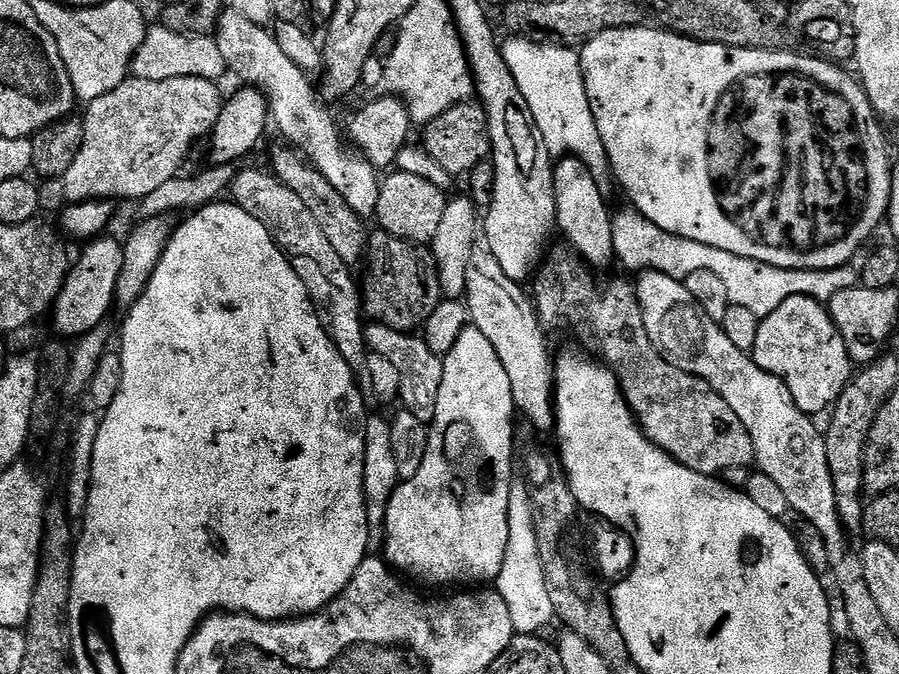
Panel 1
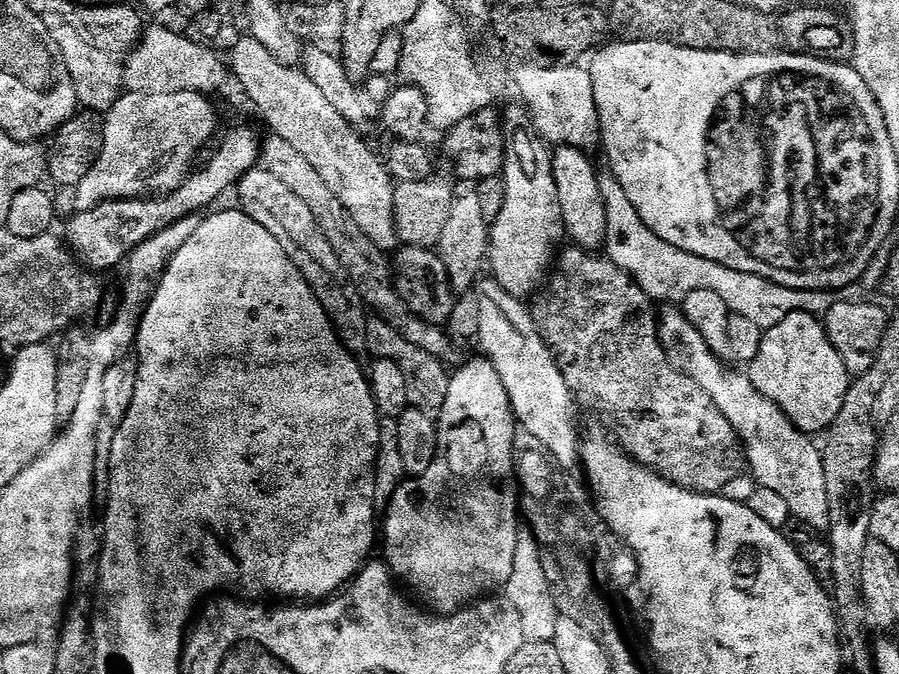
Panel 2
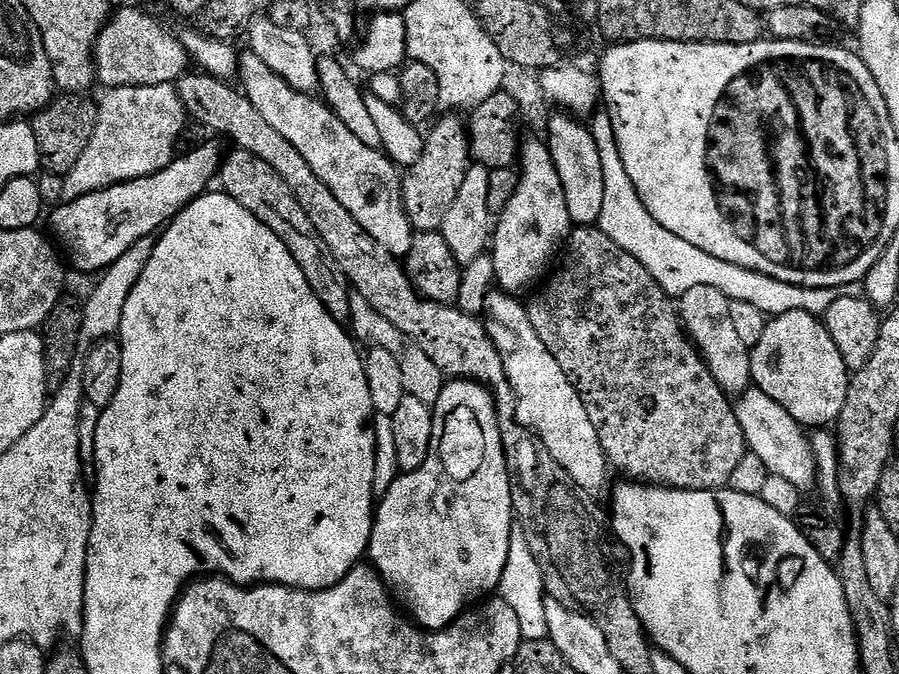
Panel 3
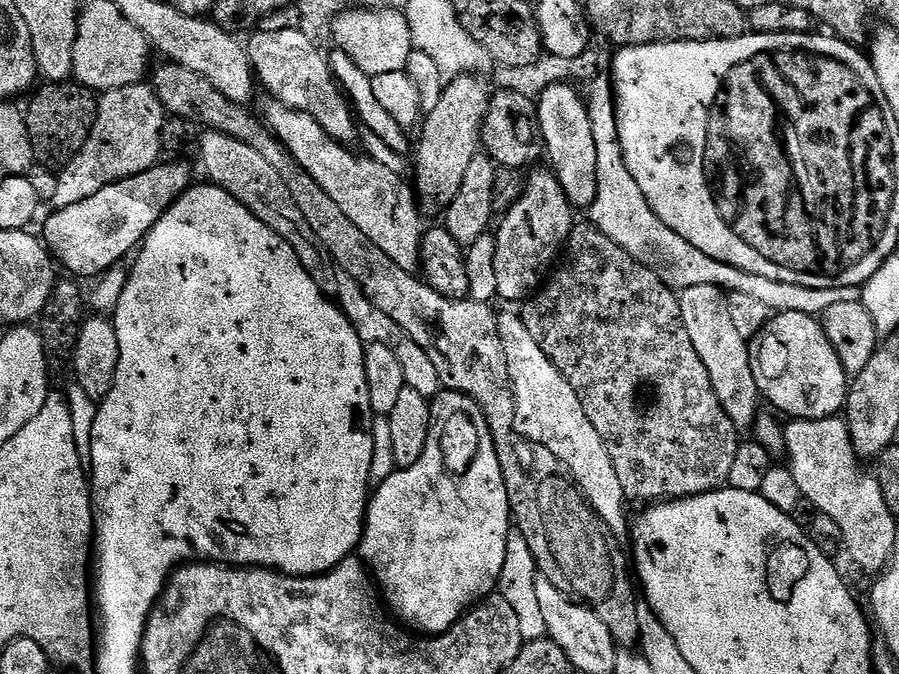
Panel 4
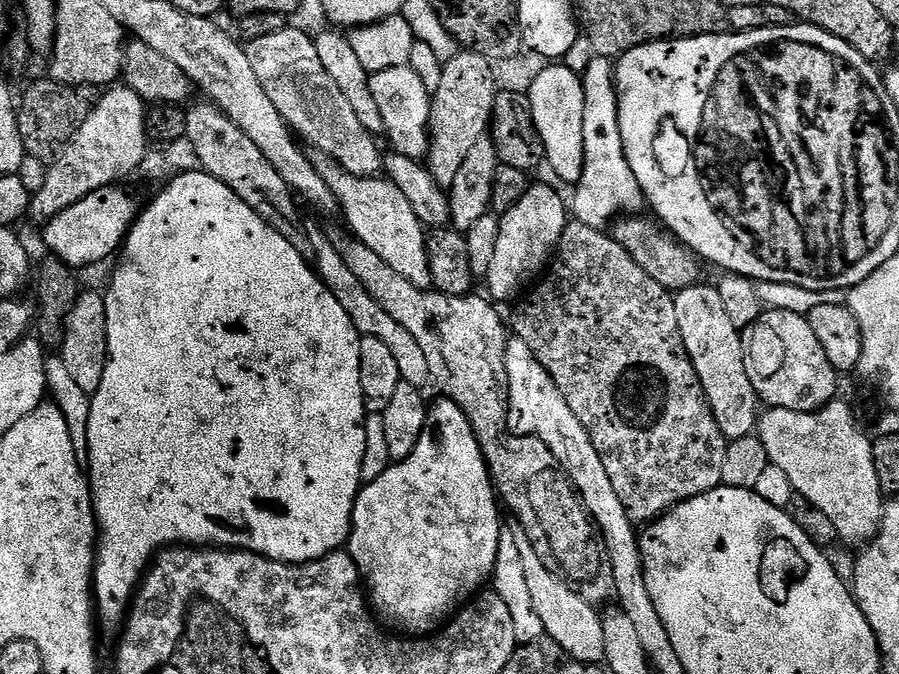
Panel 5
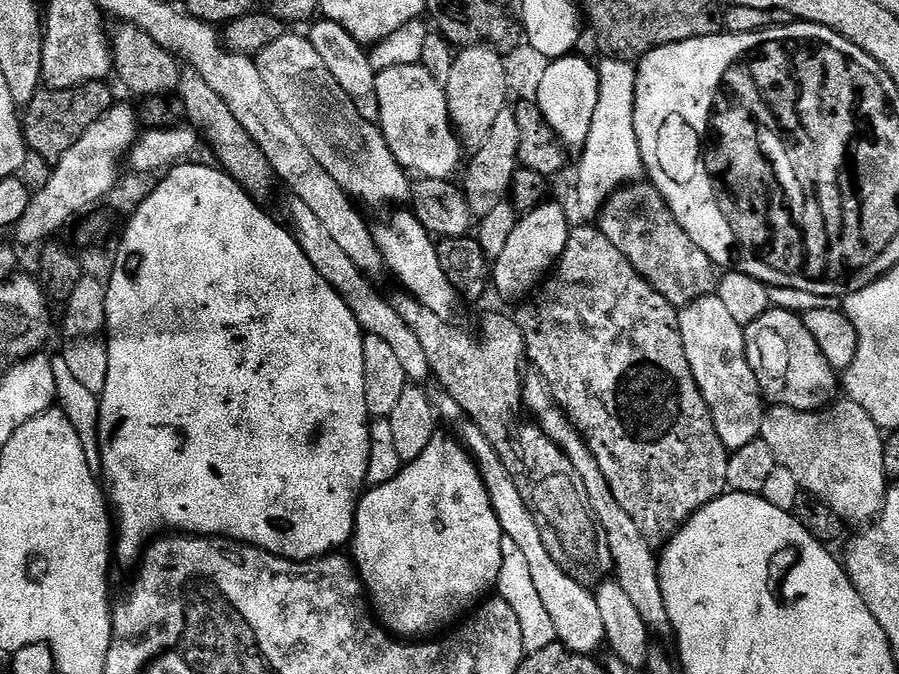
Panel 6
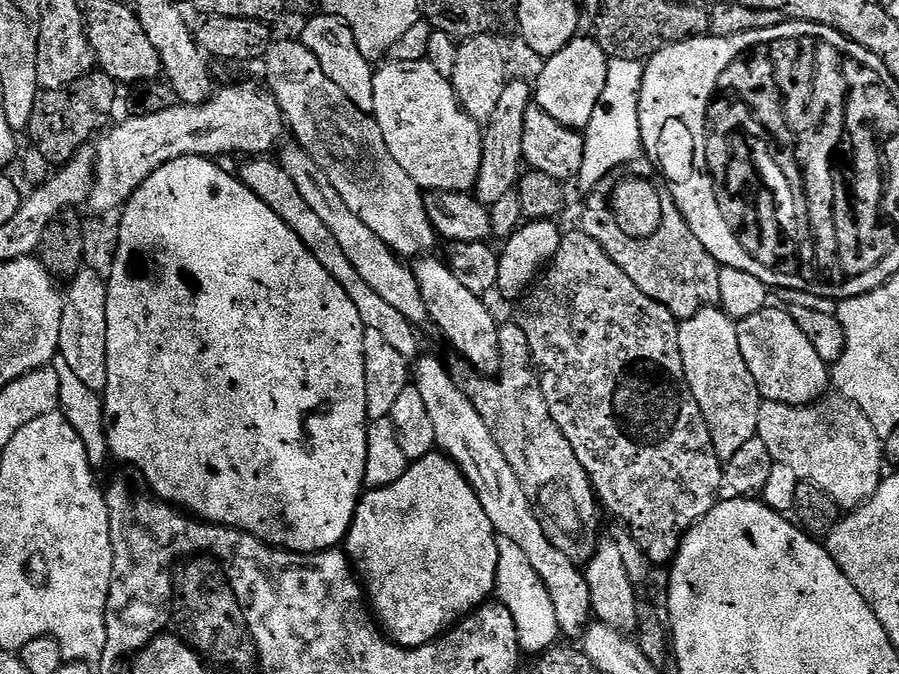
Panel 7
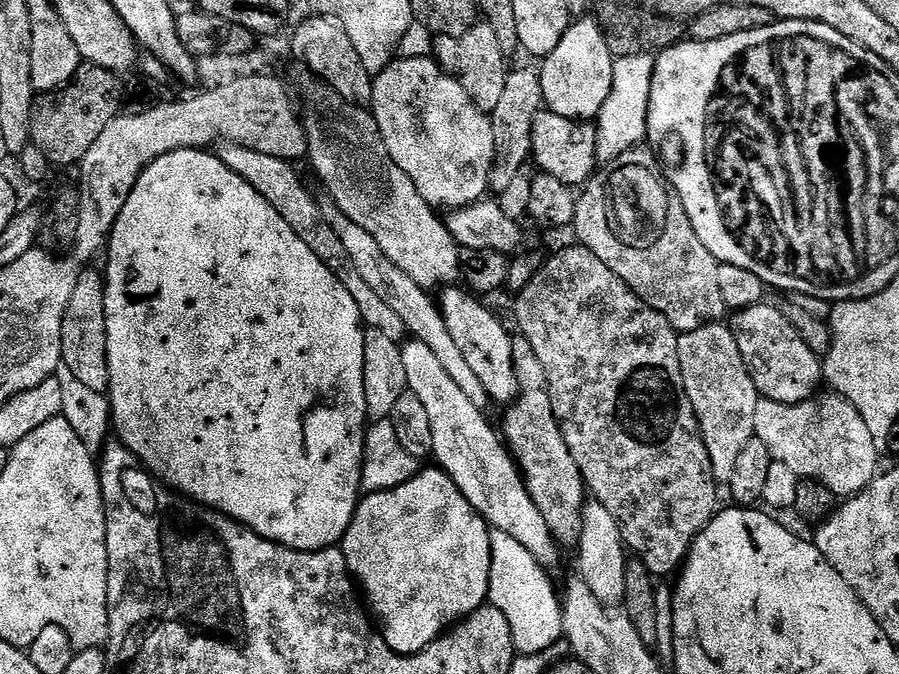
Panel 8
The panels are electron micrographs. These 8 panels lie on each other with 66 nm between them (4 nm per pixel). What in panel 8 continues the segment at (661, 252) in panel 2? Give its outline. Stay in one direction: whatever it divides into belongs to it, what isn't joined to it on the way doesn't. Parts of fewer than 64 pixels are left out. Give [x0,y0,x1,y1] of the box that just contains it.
[596,54,655,164]

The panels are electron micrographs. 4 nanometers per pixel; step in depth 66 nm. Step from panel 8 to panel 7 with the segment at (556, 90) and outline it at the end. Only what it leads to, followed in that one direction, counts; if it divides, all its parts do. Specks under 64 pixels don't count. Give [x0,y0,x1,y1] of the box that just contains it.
[534,39,608,130]

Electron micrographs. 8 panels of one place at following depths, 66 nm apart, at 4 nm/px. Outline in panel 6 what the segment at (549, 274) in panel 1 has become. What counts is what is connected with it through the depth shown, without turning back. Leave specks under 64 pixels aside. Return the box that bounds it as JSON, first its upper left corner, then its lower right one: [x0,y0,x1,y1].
[514,226,730,542]

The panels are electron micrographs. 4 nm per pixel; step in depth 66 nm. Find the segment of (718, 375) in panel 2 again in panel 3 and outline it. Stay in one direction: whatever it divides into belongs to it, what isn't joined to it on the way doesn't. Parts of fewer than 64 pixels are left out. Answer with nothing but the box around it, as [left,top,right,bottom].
[734,386,818,490]

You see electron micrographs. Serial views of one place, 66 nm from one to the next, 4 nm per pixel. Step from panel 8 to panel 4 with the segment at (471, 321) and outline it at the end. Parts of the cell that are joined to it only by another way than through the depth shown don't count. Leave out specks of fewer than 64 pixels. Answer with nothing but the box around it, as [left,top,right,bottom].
[266,102,422,273]

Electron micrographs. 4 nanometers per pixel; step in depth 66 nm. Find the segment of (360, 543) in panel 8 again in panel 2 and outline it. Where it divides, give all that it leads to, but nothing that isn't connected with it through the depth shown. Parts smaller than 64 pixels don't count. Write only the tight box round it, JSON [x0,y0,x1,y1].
[382,358,518,614]

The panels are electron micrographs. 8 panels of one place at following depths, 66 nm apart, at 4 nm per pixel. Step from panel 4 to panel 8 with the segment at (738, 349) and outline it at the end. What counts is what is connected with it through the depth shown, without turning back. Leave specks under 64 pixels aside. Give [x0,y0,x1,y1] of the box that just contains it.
[678,323,762,482]

